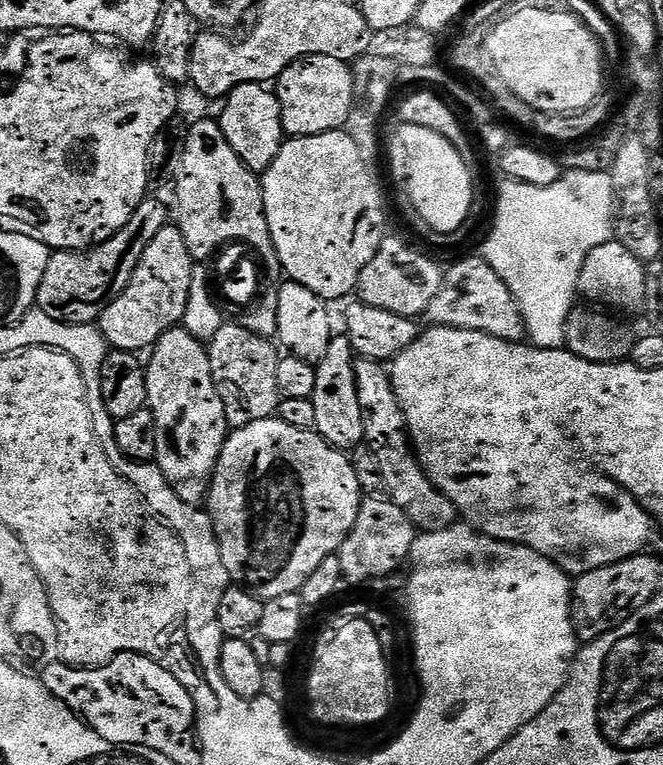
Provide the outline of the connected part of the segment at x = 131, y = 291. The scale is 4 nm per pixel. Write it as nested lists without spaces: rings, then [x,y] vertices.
[[[169,222],[165,228],[146,246],[138,270],[130,278],[126,290],[106,306],[100,315],[98,327],[104,336],[104,343],[117,352],[143,353],[151,349],[171,328],[183,325],[186,302],[190,298],[190,278],[194,261],[182,238],[179,227]]]

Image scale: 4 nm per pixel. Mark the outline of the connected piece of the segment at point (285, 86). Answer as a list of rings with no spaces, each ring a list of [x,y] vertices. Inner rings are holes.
[[[306,56],[288,65],[274,91],[282,110],[282,126],[289,137],[317,136],[343,129],[354,102],[352,68],[338,58]]]

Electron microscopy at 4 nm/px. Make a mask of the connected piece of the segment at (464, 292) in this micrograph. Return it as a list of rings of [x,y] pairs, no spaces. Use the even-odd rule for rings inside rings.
[[[483,255],[468,256],[444,272],[444,281],[430,302],[426,313],[429,325],[437,328],[478,330],[511,344],[521,343],[526,336],[524,315],[506,282],[489,265]]]

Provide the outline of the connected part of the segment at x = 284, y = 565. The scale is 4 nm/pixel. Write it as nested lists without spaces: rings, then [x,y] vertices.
[[[279,418],[271,420],[259,420],[250,422],[250,426],[242,426],[229,431],[228,439],[222,446],[222,454],[216,463],[216,472],[212,475],[212,485],[208,488],[208,499],[206,501],[206,511],[212,517],[212,525],[216,531],[216,541],[222,554],[222,566],[226,566],[229,581],[233,585],[247,588],[260,600],[265,601],[270,598],[282,598],[282,594],[299,592],[301,586],[314,574],[316,567],[326,558],[339,553],[342,542],[350,534],[354,522],[358,518],[362,493],[358,486],[358,478],[354,478],[352,461],[343,451],[337,450],[332,445],[326,443],[316,432],[306,430],[294,430],[294,426],[286,426]]]

